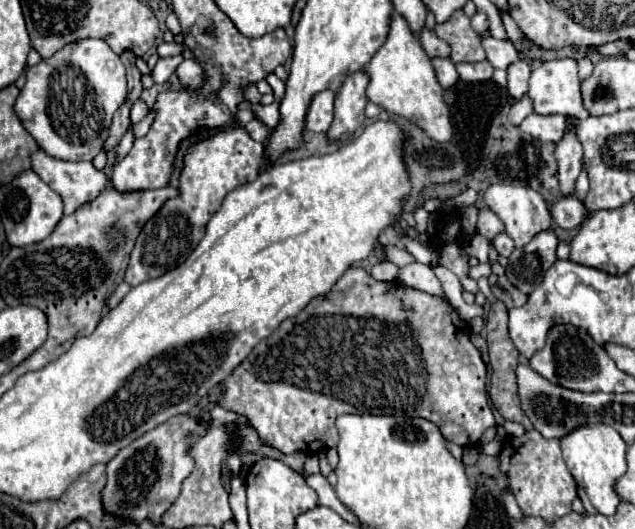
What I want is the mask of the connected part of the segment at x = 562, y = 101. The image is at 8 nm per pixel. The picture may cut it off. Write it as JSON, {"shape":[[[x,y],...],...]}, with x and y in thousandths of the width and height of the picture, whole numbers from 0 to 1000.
{"shape":[[[874,112],[858,115],[846,130],[836,134],[833,149],[833,176],[839,191],[839,202],[849,217],[902,217],[912,225],[928,221],[926,210],[915,195],[915,172],[912,172],[912,142],[909,142],[909,115],[906,112]]]}

